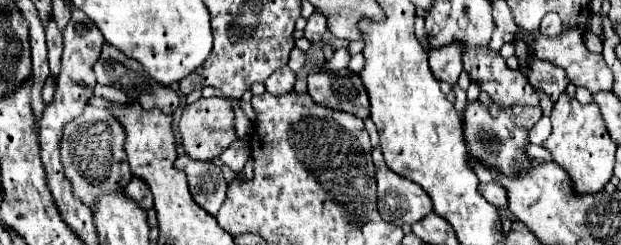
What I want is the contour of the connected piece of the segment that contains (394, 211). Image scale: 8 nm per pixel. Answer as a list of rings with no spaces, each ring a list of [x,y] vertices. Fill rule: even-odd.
[[[380,147],[372,149],[372,159],[378,181],[378,211],[386,221],[398,227],[412,225],[432,211],[428,193],[418,183],[390,171],[382,159]]]

